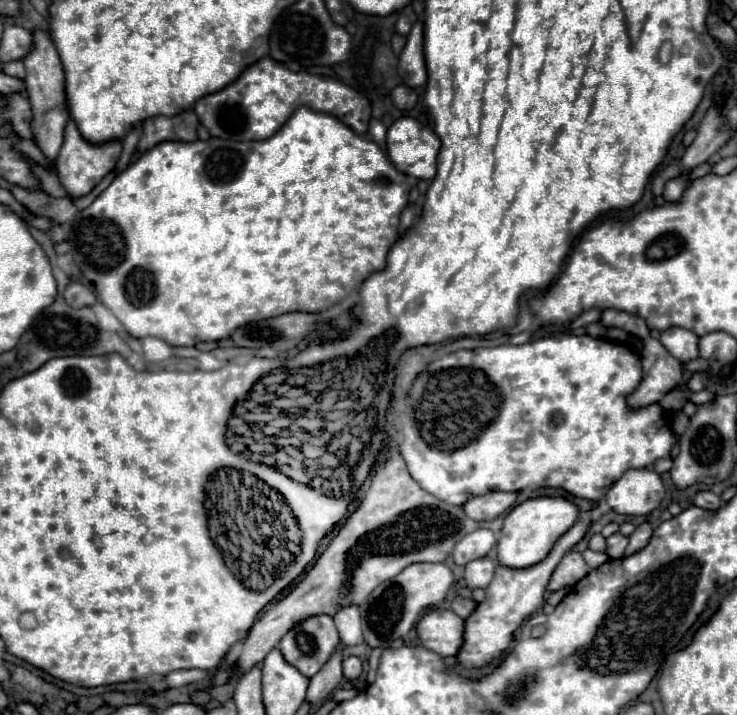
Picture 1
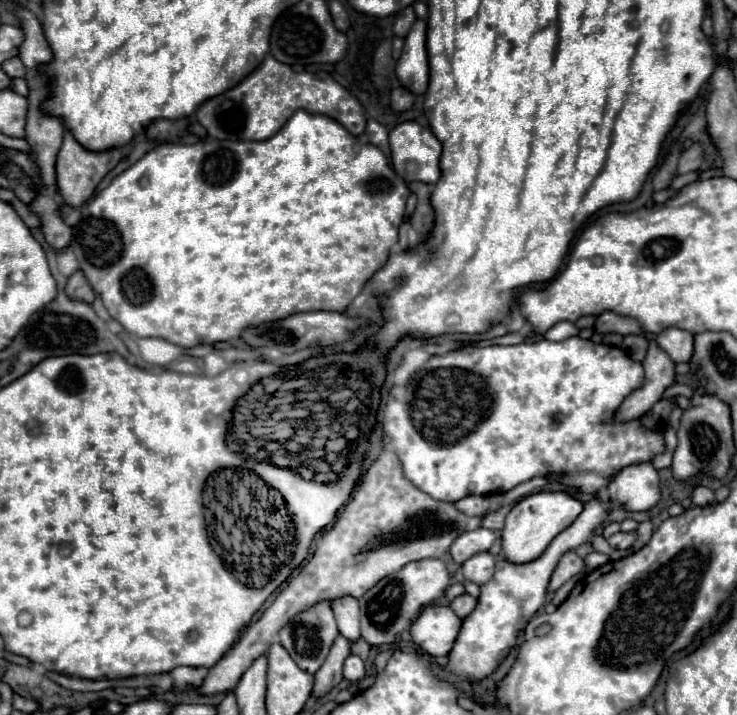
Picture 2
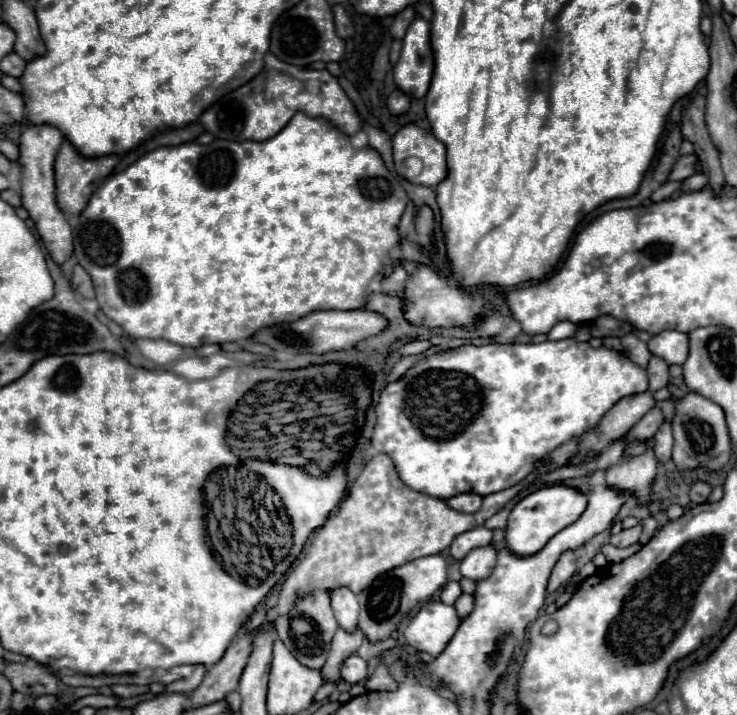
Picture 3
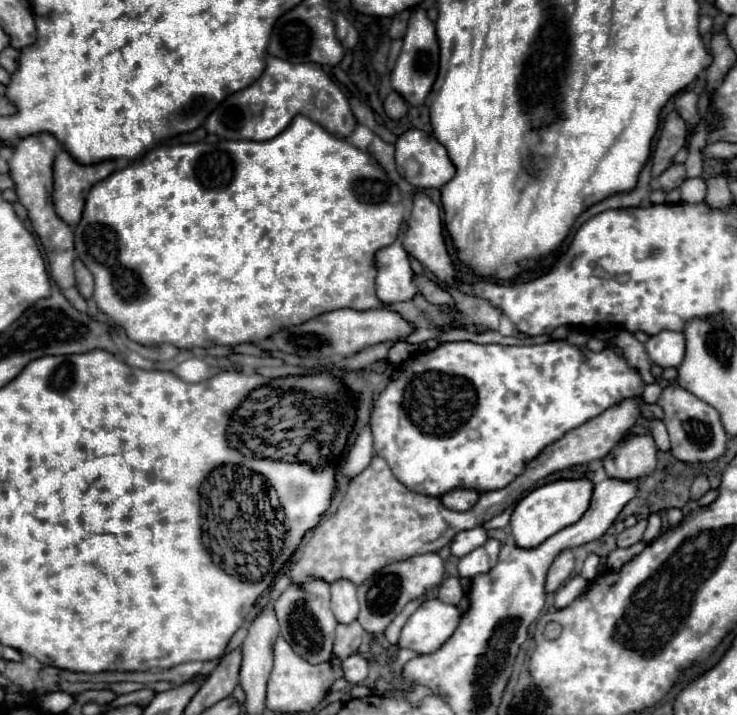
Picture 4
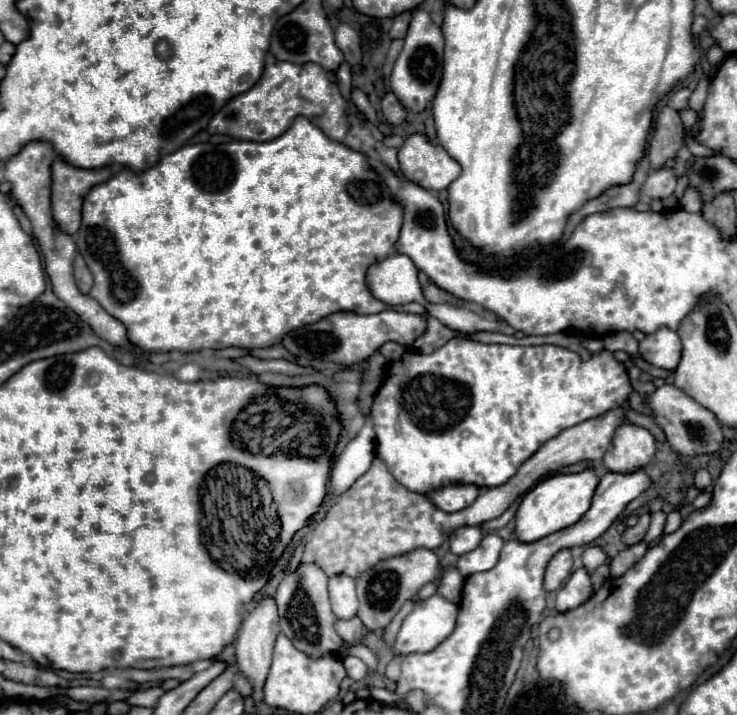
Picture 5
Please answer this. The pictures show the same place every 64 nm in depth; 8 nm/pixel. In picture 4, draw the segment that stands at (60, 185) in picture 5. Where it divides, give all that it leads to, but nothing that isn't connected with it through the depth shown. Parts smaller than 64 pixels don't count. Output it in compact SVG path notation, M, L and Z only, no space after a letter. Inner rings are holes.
M60 152L54 160L54 210L56 214L74 228L84 210L84 198L88 190L110 176L116 170L116 162L100 162L94 166L82 166L74 162L68 152Z

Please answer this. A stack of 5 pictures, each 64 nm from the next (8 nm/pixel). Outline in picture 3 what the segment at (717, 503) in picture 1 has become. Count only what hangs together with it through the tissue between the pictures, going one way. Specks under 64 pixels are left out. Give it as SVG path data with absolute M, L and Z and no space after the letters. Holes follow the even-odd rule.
M694 482L692 484L692 488L690 488L690 500L694 502L694 504L702 504L702 502L706 502L706 498L710 496L710 486L706 484L706 482Z

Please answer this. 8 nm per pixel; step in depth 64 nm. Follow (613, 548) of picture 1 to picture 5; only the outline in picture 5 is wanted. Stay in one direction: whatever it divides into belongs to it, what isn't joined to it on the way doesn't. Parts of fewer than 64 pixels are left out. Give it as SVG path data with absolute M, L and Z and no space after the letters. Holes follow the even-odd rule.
M646 512L646 514L640 516L640 520L638 520L638 524L636 524L634 528L628 528L628 530L622 534L624 542L626 542L628 546L642 542L644 536L646 536L646 532L648 532L648 526L650 526L650 514Z

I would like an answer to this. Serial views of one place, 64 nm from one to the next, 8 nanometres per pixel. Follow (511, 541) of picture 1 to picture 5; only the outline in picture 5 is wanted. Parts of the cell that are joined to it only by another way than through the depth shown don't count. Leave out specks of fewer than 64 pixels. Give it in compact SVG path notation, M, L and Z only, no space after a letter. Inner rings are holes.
M586 468L582 472L576 474L556 474L550 476L542 482L538 482L520 502L518 512L516 512L516 536L522 542L534 542L540 540L556 530L568 528L572 524L576 524L584 512L590 508L592 496L596 492L596 484L600 482L600 474L598 470Z

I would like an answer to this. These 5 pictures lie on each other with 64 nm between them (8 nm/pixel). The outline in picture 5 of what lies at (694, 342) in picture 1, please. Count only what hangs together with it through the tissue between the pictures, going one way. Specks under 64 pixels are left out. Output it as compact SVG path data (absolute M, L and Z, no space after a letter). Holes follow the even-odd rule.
M660 328L654 334L644 336L638 344L638 354L644 358L648 364L664 370L674 370L680 362L680 338L674 330L670 328Z

